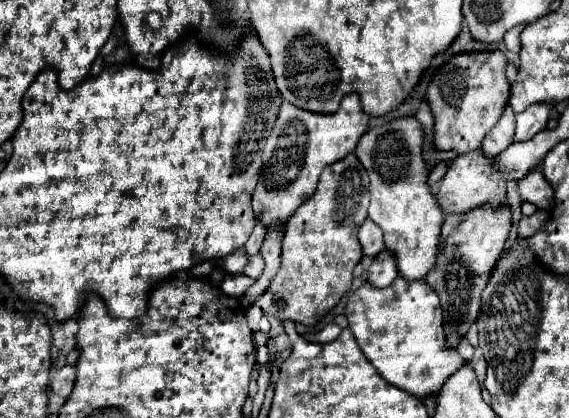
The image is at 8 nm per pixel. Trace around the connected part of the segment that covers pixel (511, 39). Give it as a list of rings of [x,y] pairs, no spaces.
[[[514,26],[512,30],[506,32],[504,42],[510,52],[520,52],[520,32],[522,32],[522,26]]]

